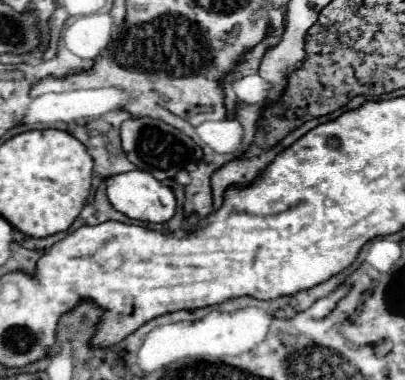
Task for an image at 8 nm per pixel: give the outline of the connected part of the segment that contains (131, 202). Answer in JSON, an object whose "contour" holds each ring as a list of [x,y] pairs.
{"contour":[[[145,170],[117,174],[105,182],[107,182],[107,198],[113,204],[113,208],[127,214],[133,220],[161,224],[161,222],[167,222],[169,218],[173,218],[173,214],[175,214],[175,196],[173,196],[171,188],[165,186],[163,182],[159,182],[157,178],[153,178]]]}

